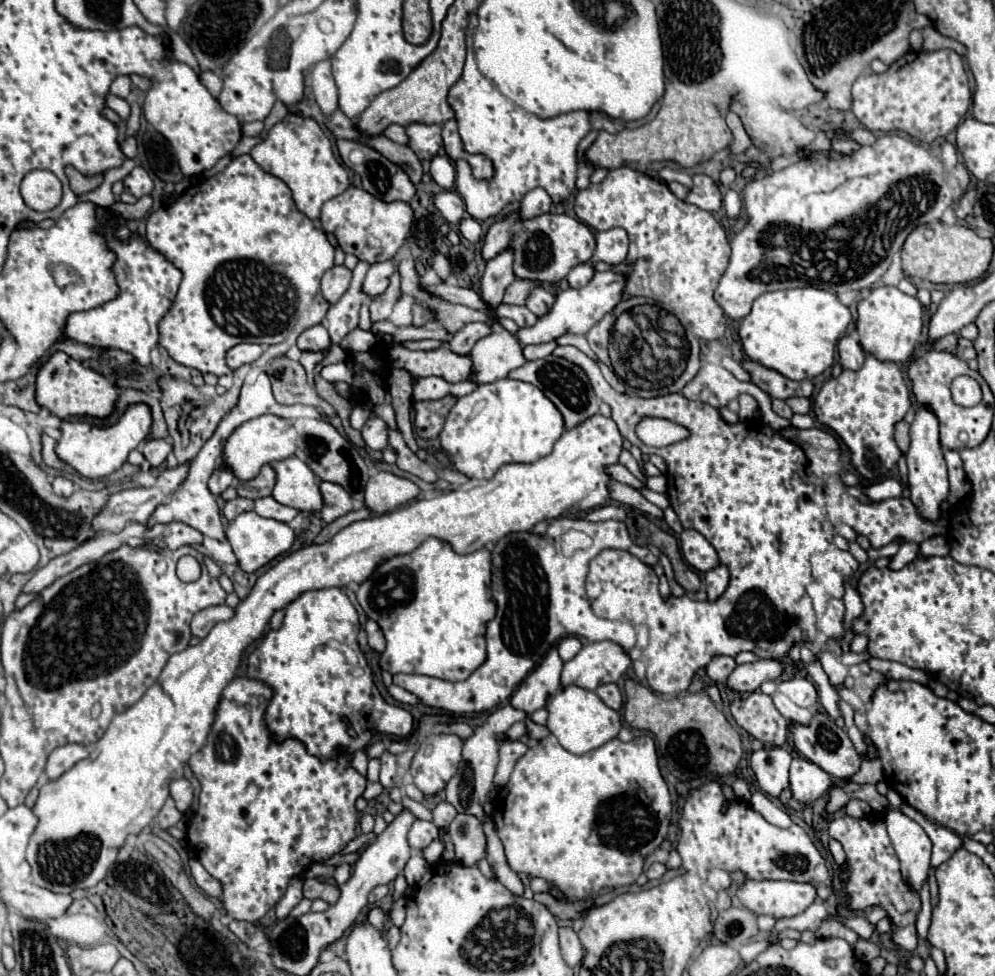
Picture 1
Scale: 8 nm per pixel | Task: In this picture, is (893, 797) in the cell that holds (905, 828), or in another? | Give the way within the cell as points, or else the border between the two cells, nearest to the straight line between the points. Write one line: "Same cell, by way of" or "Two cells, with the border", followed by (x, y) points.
Two cells, with the border (891, 809), (904, 813), (908, 818), (920, 824), (926, 831), (933, 844), (931, 867)

